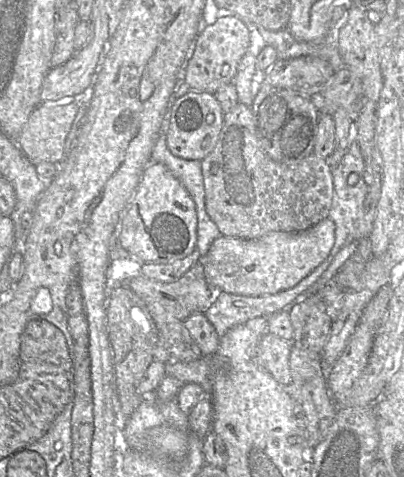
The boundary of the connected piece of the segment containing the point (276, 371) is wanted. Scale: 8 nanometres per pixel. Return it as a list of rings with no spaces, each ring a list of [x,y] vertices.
[[[267,332],[257,349],[256,361],[259,367],[283,387],[287,387],[292,381],[289,365],[291,348],[291,342]]]

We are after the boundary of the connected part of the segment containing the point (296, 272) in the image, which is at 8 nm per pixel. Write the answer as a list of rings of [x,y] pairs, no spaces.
[[[326,217],[309,229],[297,233],[276,231],[252,240],[220,236],[212,242],[199,262],[203,265],[206,280],[216,291],[263,296],[298,284],[328,257],[334,240],[335,224]]]

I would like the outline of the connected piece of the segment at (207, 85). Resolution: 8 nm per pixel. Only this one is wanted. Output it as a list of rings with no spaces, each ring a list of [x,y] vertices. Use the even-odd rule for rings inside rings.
[[[220,17],[214,23],[206,25],[197,35],[195,42],[195,50],[188,61],[184,82],[192,90],[214,94],[223,85],[234,81],[239,62],[249,51],[250,31],[237,17]]]

